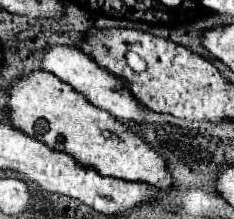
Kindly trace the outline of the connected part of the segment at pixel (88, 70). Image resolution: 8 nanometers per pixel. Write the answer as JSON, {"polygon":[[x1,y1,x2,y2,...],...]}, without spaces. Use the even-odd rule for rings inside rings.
{"polygon":[[61,44,61,46,45,46,43,50,37,52,37,56,39,56,41,70,47,70,47,72,55,74,57,78,61,78,63,82,71,84,75,92,79,92,81,96,85,96,97,108,103,108,103,110,111,112,119,120,133,120,133,122,143,122,145,120,145,116,141,112,141,104,133,98,133,94,129,92,127,84,123,80,111,76,111,72,99,68,79,48,67,46,67,44]]}

